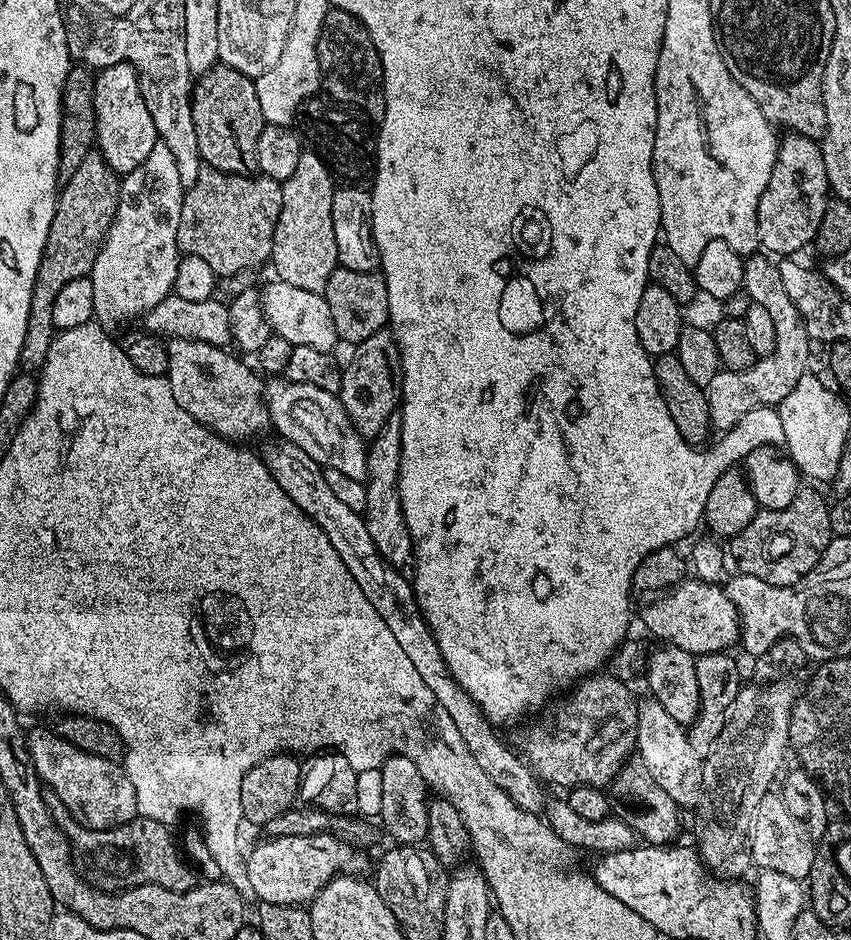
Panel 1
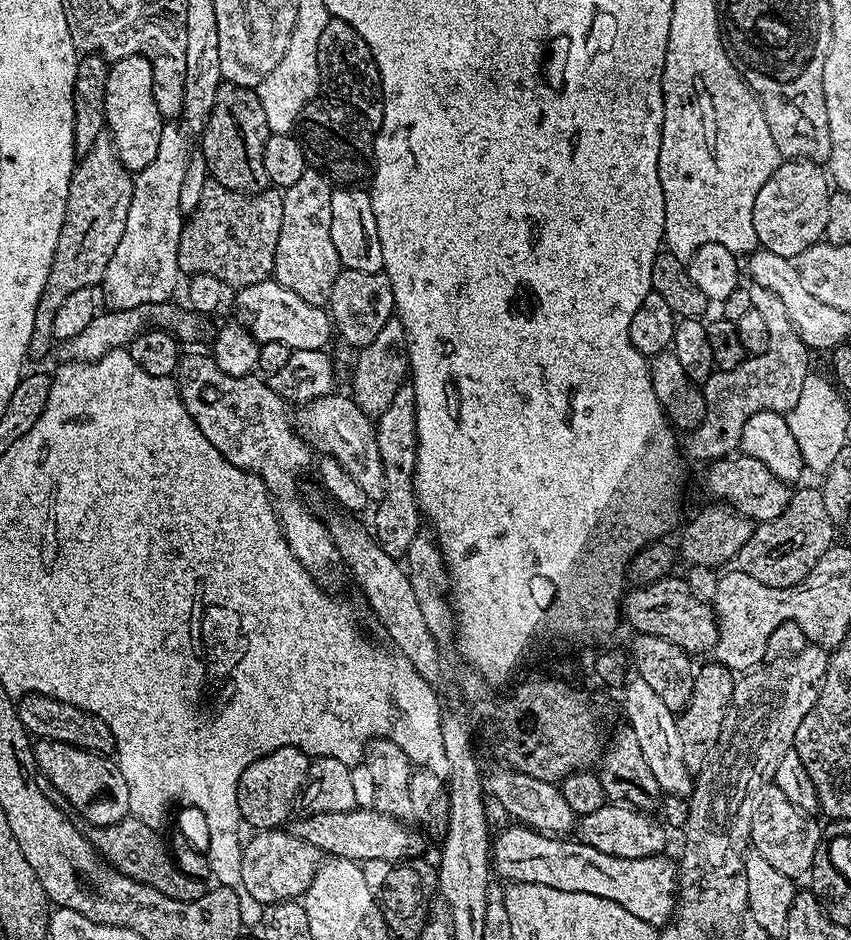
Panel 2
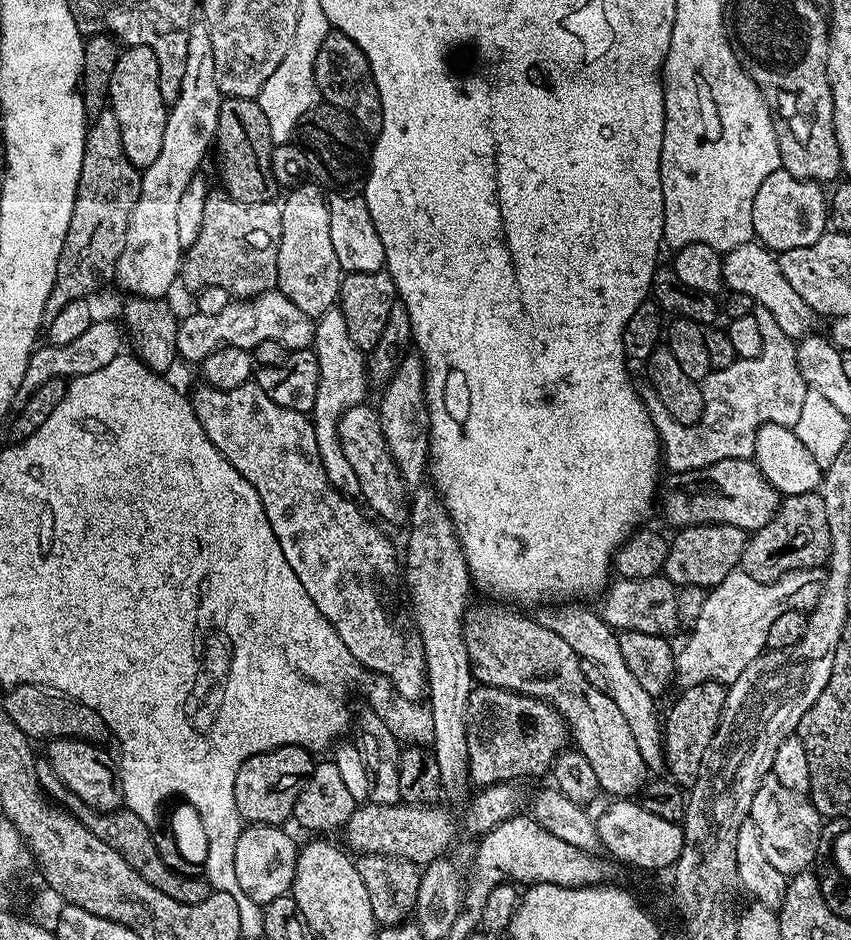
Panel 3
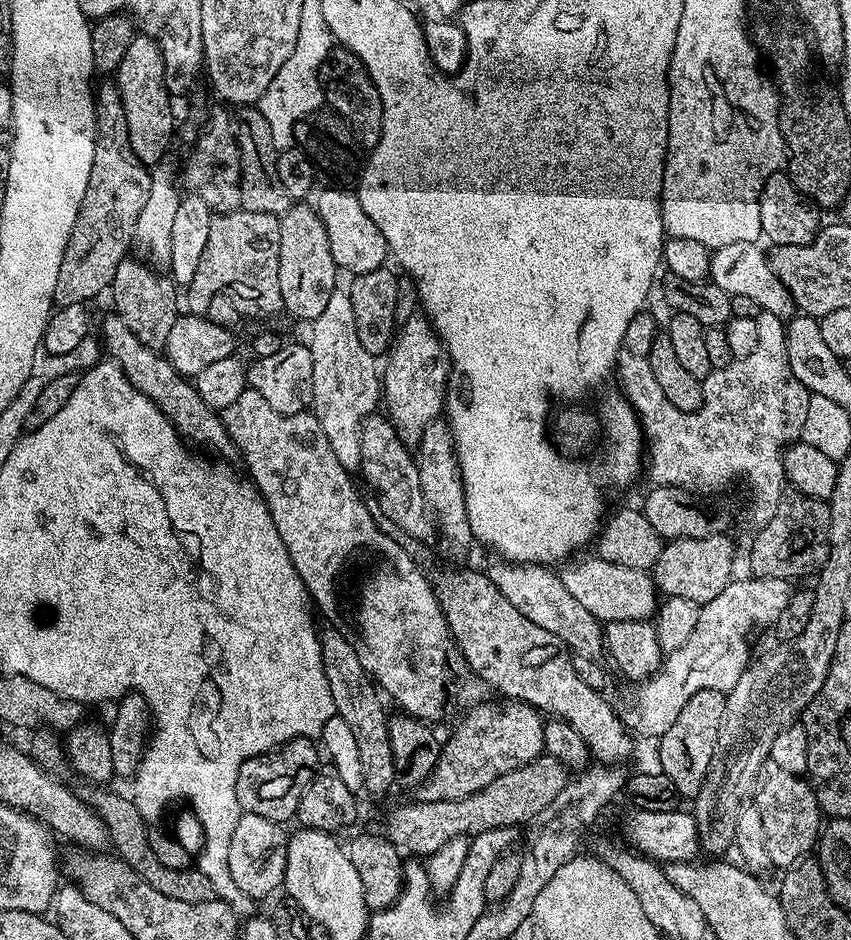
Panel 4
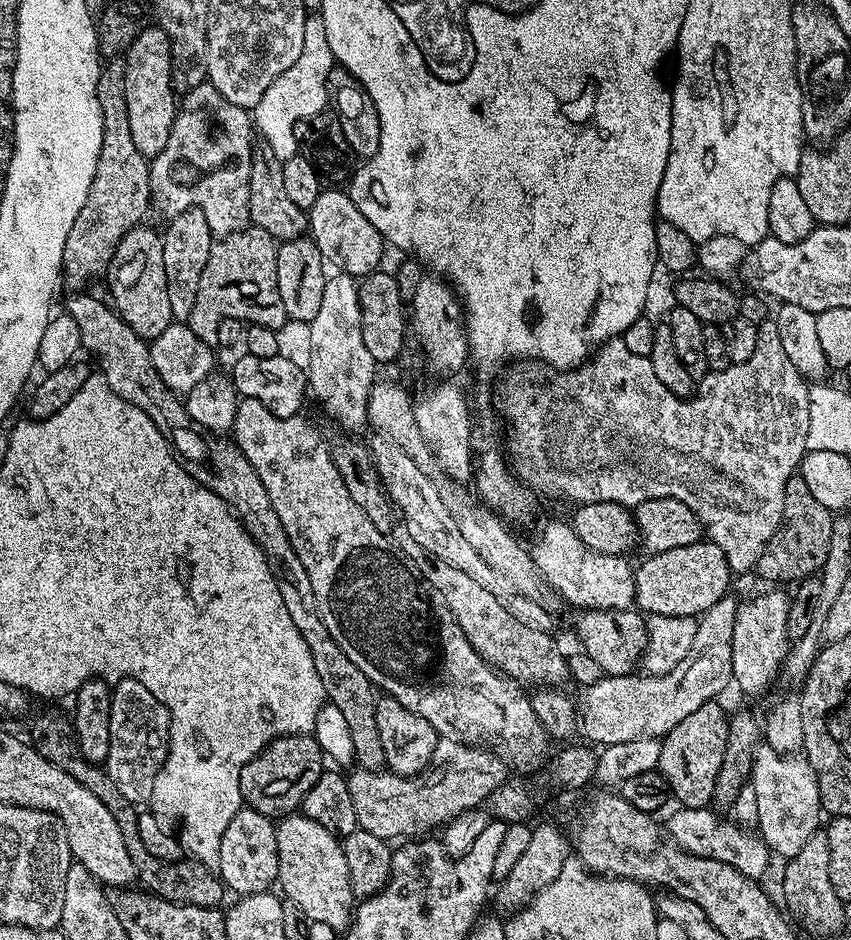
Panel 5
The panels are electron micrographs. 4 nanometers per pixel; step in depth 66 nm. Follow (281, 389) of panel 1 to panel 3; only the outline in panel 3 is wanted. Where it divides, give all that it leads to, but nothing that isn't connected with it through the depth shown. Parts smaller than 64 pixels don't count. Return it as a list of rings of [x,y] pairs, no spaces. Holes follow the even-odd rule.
[[[365,402],[344,411],[340,417],[340,441],[350,466],[354,466],[354,474],[358,474],[363,503],[369,509],[372,507],[381,516],[381,521],[389,520],[390,523],[396,524],[399,520],[407,521],[410,516],[406,507],[406,485],[386,446],[379,411],[373,405],[371,408],[370,404]]]

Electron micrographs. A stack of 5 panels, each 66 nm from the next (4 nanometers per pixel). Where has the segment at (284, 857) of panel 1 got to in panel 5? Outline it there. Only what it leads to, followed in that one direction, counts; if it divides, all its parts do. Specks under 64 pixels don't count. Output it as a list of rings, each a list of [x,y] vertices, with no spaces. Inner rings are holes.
[[[241,807],[240,812],[234,814],[234,818],[230,818],[226,834],[222,834],[218,875],[224,881],[225,889],[229,893],[236,892],[237,897],[253,896],[259,892],[269,891],[277,883],[279,874],[276,824],[252,808]]]

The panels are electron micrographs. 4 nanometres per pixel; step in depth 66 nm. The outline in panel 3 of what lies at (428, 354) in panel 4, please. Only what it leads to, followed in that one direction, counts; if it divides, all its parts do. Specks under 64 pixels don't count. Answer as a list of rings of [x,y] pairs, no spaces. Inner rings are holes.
[[[405,355],[399,361],[394,374],[383,385],[378,403],[382,434],[390,450],[392,460],[398,466],[401,478],[409,489],[415,490],[425,483],[430,468],[428,454],[428,403],[424,397],[424,361],[419,355]]]

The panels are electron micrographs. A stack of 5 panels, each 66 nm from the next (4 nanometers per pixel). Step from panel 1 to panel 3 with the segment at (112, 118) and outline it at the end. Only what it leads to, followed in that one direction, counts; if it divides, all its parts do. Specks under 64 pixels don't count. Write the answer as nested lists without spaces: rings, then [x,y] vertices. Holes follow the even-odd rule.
[[[134,44],[121,51],[118,66],[114,66],[114,74],[110,74],[107,107],[111,108],[114,118],[118,118],[126,158],[130,158],[135,168],[148,168],[162,150],[162,134],[166,130],[169,109],[160,90],[158,58],[150,46]]]

